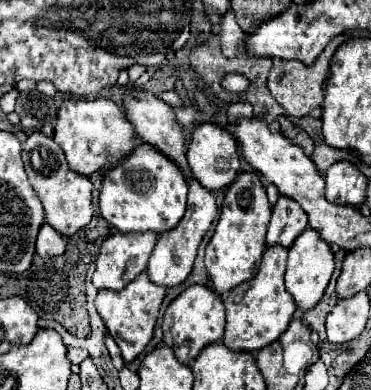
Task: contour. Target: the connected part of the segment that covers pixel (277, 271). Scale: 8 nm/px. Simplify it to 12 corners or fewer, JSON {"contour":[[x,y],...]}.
{"contour":[[270,245],[256,277],[224,297],[228,349],[276,341],[296,309],[286,249]]}

